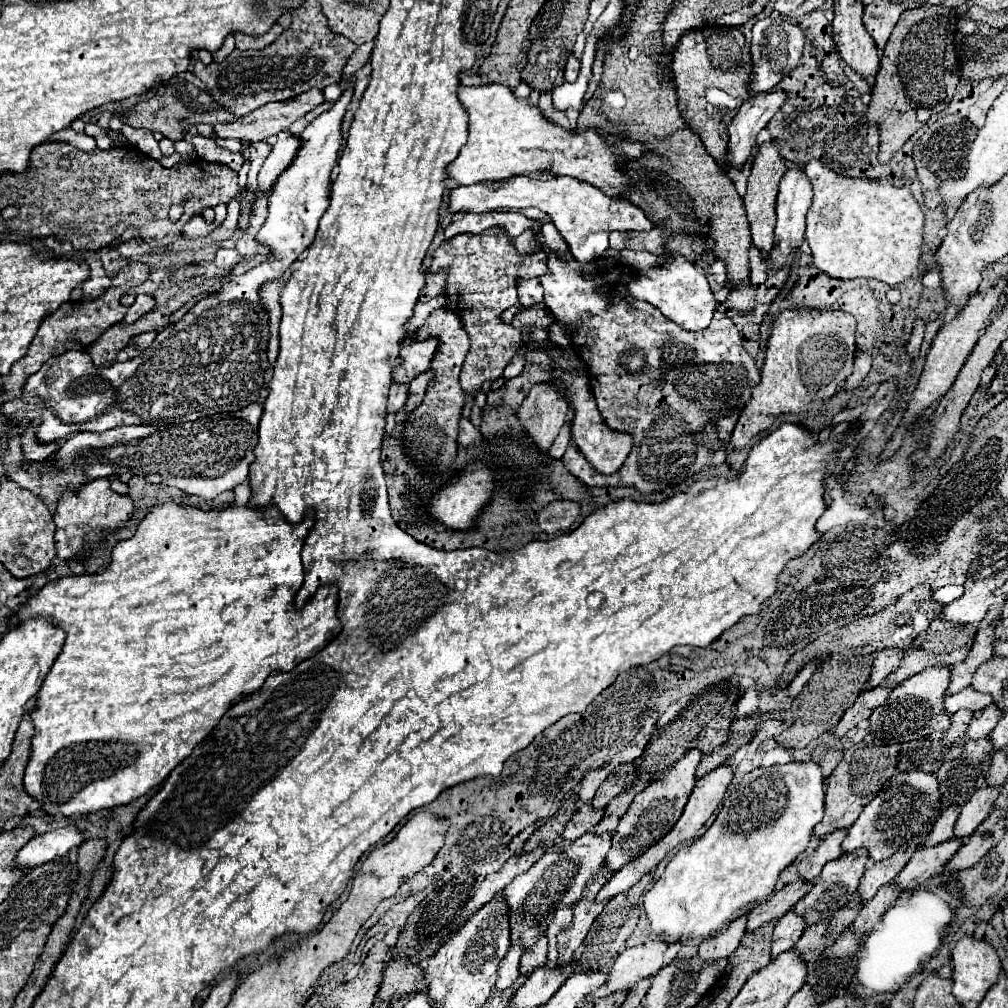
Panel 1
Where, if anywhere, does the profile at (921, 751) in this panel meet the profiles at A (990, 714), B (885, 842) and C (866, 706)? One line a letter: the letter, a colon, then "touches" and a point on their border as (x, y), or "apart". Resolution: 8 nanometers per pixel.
A: touches (965, 727)
B: touches (912, 770)
C: apart

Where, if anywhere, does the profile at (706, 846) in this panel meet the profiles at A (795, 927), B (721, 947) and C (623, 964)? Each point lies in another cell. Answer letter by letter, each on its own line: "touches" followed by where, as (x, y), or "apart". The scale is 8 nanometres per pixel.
A: apart
B: touches (732, 921)
C: touches (661, 940)

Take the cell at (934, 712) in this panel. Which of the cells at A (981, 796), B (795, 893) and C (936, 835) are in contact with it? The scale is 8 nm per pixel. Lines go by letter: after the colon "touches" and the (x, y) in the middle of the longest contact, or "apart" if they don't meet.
A: apart
B: apart
C: apart

